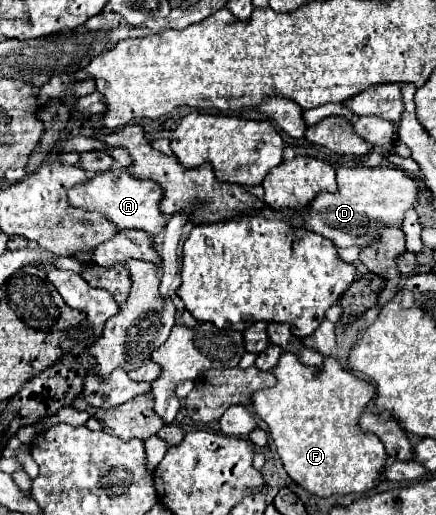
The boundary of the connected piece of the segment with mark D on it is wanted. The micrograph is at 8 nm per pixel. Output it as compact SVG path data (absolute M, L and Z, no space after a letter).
M339 165L337 167L337 183L339 183L337 193L327 193L327 191L317 193L317 197L311 199L311 203L305 207L305 211L299 217L305 223L303 225L305 229L315 231L315 233L319 233L323 237L329 237L335 243L335 247L351 247L351 245L365 247L365 245L369 245L371 241L377 239L377 231L383 225L401 225L403 213L409 207L415 205L417 189L419 189L419 183L415 179L405 175L401 169L393 169L393 167Z

